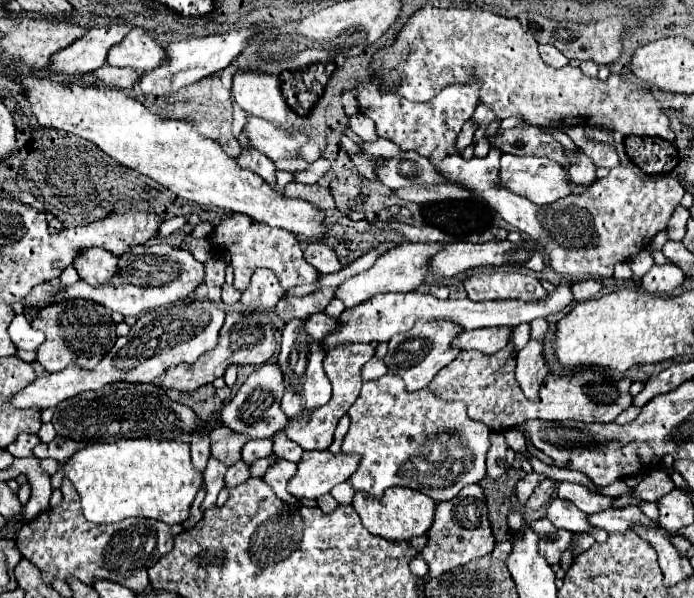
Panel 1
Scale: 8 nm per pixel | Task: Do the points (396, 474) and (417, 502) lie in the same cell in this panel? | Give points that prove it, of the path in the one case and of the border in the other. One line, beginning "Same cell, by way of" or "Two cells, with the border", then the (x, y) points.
Two cells, with the border (355, 491), (362, 491), (374, 498), (382, 498), (389, 487), (405, 486), (414, 490), (421, 490), (422, 494), (433, 498), (437, 503)

